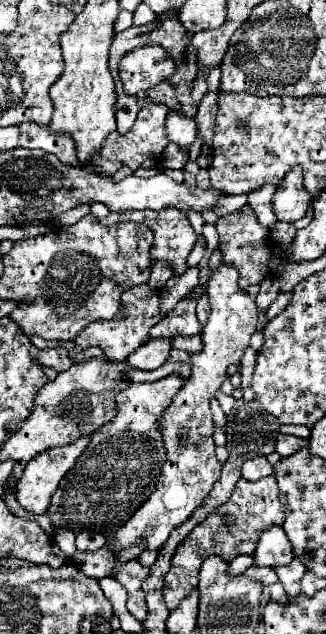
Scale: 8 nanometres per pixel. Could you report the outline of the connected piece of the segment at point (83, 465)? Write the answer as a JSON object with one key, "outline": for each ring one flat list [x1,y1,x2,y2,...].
{"outline":[[173,373,155,383,131,383,129,389,117,395,117,415,91,435,89,447,63,477,59,489,51,499,49,517,53,525,69,525,75,533,97,531,109,535,115,529,119,529,123,523,127,523,127,519,141,507,143,499,149,499,151,491,155,489,155,483,159,481,159,471,167,461,163,435,159,431,159,421,163,417,163,411,171,405,171,399,181,387,183,387,183,377]]}

